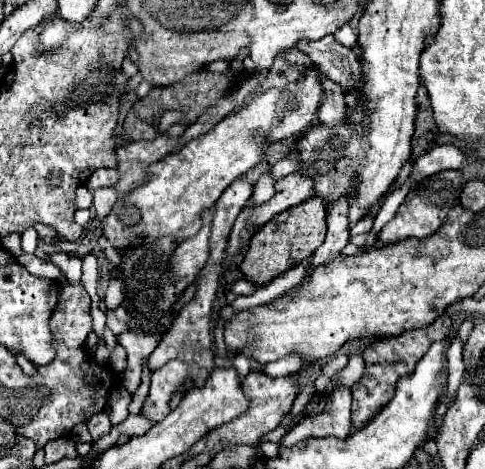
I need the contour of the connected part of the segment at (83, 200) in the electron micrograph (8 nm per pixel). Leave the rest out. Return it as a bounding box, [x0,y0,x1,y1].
[76,186,92,208]

